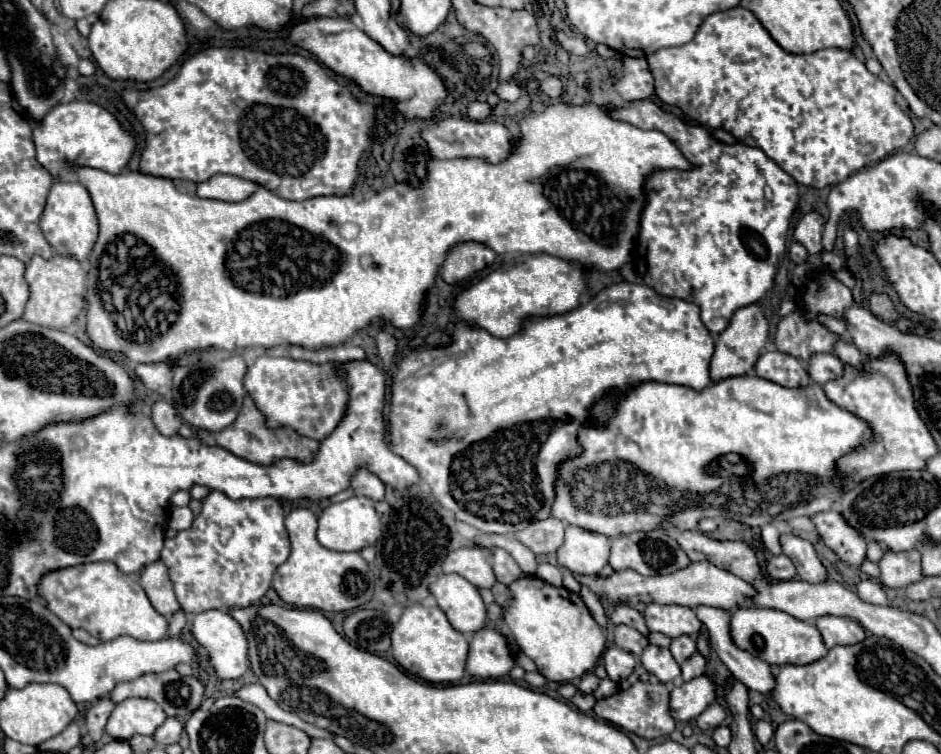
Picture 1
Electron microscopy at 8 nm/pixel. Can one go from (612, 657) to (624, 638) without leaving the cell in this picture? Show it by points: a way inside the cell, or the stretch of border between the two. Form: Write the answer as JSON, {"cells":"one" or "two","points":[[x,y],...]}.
{"cells":"two","points":[[611,644],[614,644],[615,646],[618,646],[619,648],[622,648],[623,650],[630,652],[634,657],[638,659]]}

